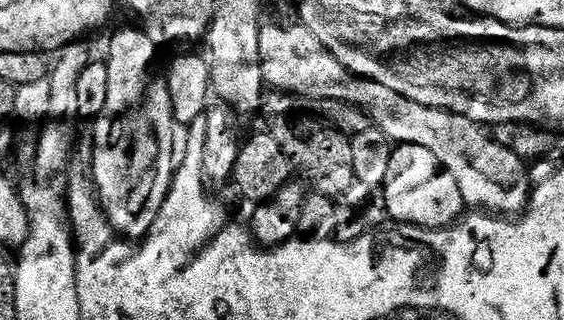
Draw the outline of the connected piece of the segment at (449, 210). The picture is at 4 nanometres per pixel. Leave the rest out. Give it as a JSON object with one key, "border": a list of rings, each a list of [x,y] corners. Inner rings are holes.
{"border":[[[422,145],[393,150],[382,194],[384,207],[392,218],[389,220],[415,227],[450,227],[461,218],[466,207],[458,181],[454,181],[454,177],[450,177],[450,173],[437,163],[436,158],[422,149]]]}

